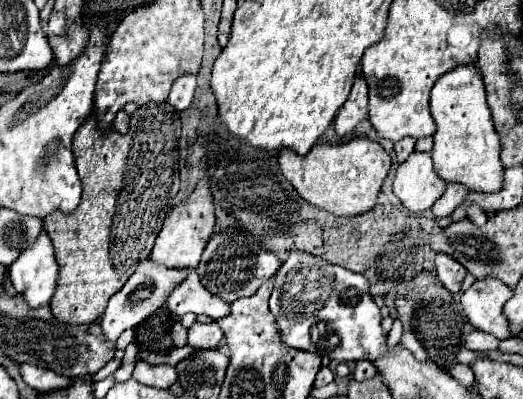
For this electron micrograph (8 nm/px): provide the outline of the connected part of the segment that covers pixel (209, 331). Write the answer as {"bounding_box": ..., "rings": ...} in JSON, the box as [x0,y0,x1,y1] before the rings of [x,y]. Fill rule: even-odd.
{"bounding_box":[189,321,223,347],"rings":[[[217,321],[211,323],[195,323],[189,329],[189,345],[193,347],[217,347],[219,341],[223,339],[221,327],[217,325]]]}

